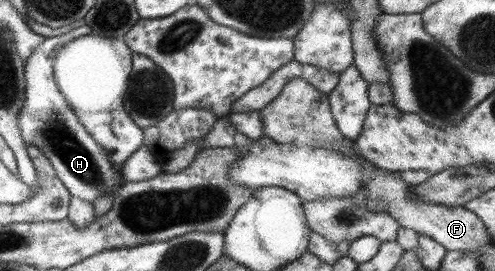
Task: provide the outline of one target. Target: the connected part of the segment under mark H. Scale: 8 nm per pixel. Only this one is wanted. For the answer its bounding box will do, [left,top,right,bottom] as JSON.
[17,30,125,204]

